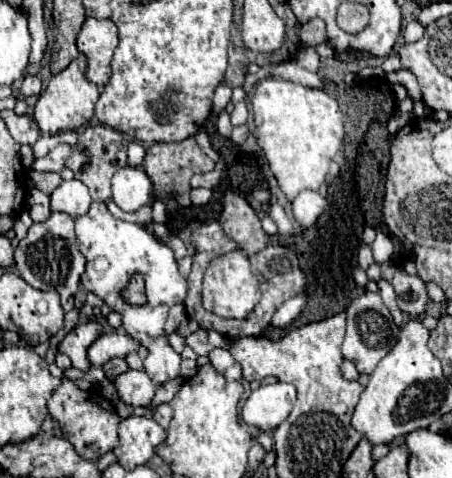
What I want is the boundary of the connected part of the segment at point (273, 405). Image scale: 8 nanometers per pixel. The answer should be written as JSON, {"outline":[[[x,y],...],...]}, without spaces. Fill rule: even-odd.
{"outline":[[[291,383],[261,385],[245,401],[241,415],[247,425],[255,425],[261,431],[275,429],[291,413],[297,399],[297,389]]]}

